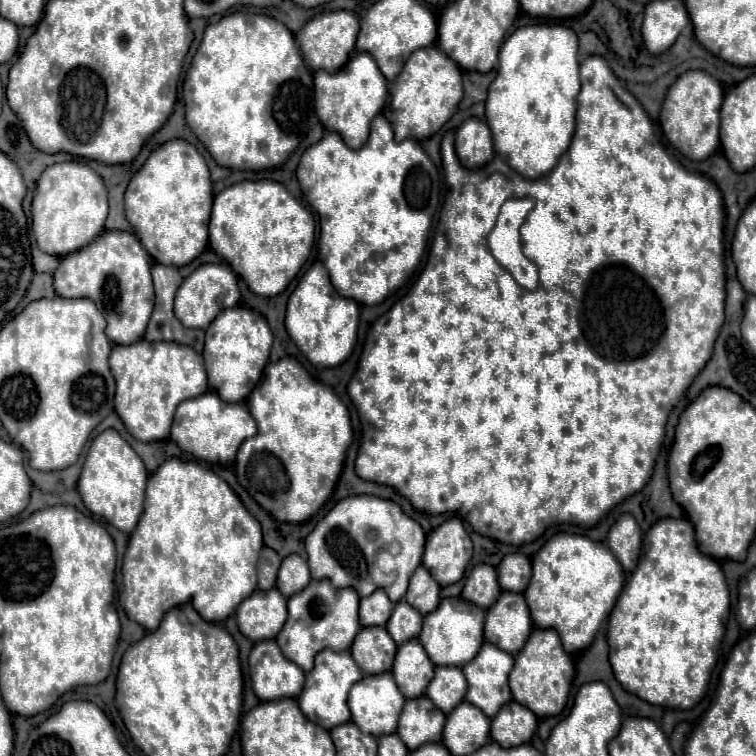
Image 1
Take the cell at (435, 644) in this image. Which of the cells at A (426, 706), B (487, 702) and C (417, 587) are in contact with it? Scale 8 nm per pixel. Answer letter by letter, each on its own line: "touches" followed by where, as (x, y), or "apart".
A: apart
B: touches (475, 655)
C: touches (433, 609)

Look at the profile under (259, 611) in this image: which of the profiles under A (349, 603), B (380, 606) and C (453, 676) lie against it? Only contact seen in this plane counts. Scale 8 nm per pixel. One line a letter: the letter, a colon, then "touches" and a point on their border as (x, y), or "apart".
A: touches (286, 619)
B: apart
C: apart

